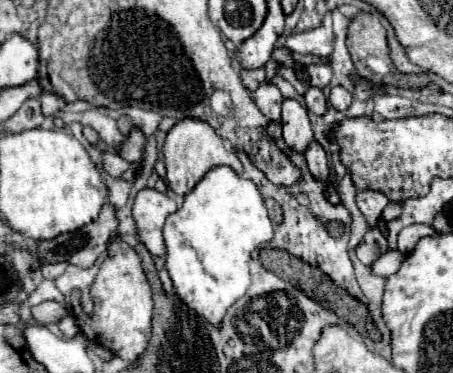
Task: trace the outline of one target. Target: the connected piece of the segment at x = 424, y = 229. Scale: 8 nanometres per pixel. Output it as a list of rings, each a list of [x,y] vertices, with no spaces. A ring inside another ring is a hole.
[[[422,223],[420,225],[408,225],[398,235],[398,251],[408,255],[420,237],[430,237],[430,235],[436,235],[436,231],[430,225],[422,225]]]

